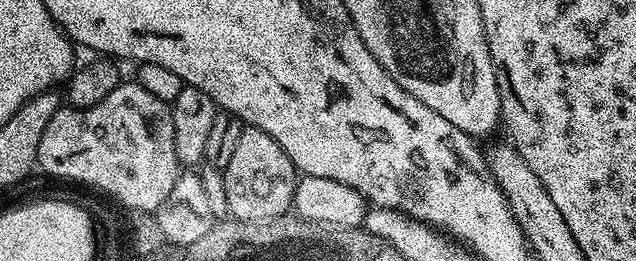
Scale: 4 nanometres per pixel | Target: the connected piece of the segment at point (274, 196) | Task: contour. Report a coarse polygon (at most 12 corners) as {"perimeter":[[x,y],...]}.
{"perimeter":[[245,126],[222,174],[228,215],[292,211],[298,172],[270,133]]}

